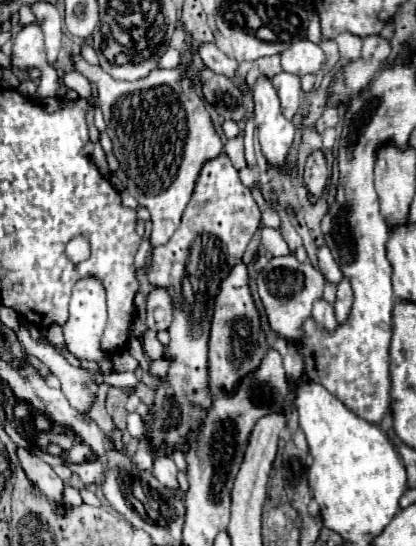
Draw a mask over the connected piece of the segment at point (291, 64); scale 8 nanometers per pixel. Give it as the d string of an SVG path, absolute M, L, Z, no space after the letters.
M302 39L302 41L296 41L294 45L290 45L290 49L286 49L280 57L282 57L284 71L304 77L304 75L316 75L322 67L326 55L320 49L320 45L316 45L308 39Z

